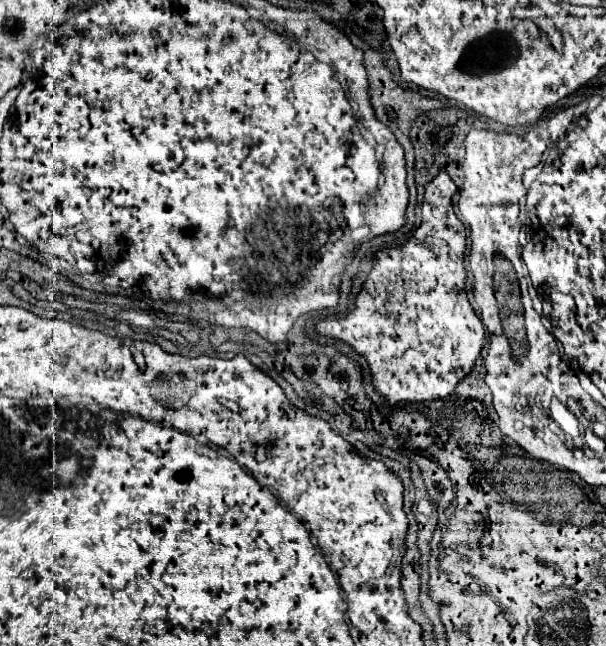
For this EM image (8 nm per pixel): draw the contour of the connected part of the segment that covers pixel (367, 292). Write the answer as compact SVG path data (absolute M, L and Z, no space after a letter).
M442 170L428 186L422 204L422 224L414 236L400 248L388 248L376 254L376 264L362 284L356 308L340 320L324 320L316 330L324 336L348 342L360 356L366 356L374 374L374 388L386 396L390 404L426 402L446 398L456 384L472 370L476 356L484 344L484 326L468 302L466 292L466 230L452 208L452 196L458 188Z

